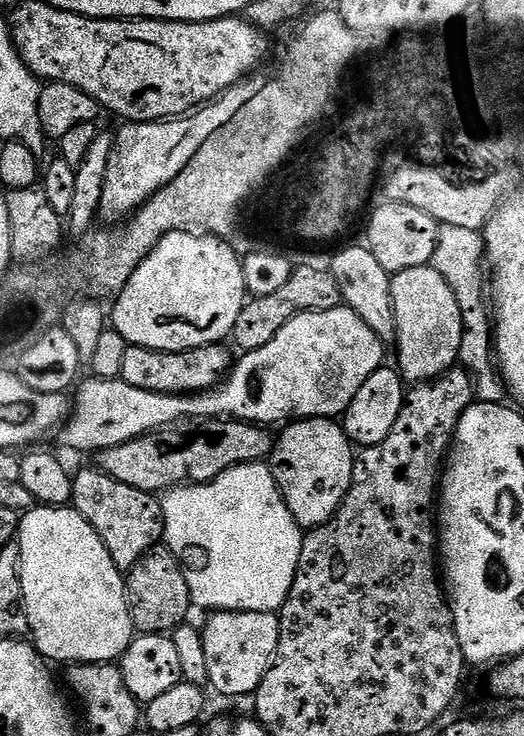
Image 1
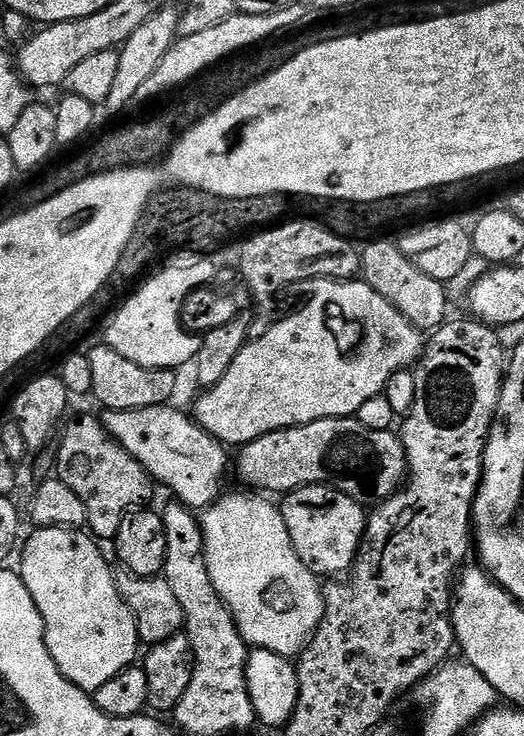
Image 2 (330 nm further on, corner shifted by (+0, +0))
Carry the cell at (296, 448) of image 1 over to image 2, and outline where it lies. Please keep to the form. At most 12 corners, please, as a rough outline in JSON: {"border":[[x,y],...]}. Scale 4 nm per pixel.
{"border":[[328,484],[279,505],[298,558],[317,578],[351,573],[365,505]]}

